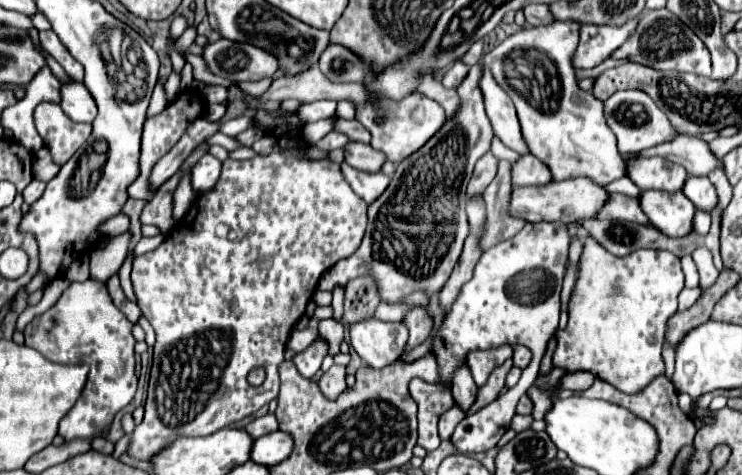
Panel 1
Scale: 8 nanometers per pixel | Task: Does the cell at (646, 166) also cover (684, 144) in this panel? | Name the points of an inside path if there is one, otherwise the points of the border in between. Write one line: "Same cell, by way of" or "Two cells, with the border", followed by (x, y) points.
Two cells, with the border (639, 154), (640, 156), (645, 157), (664, 157), (666, 160), (672, 161), (674, 164), (682, 165), (682, 168), (686, 169), (688, 176)

